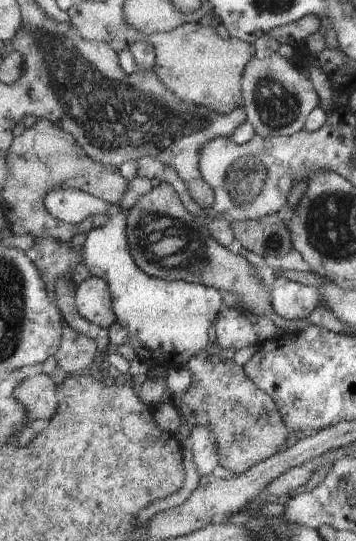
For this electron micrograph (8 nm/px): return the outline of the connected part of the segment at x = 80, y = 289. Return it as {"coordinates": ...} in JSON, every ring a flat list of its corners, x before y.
{"coordinates":[[88,277,76,286,76,305,79,313,87,321,108,330,118,321,113,303,109,282,100,277]]}

